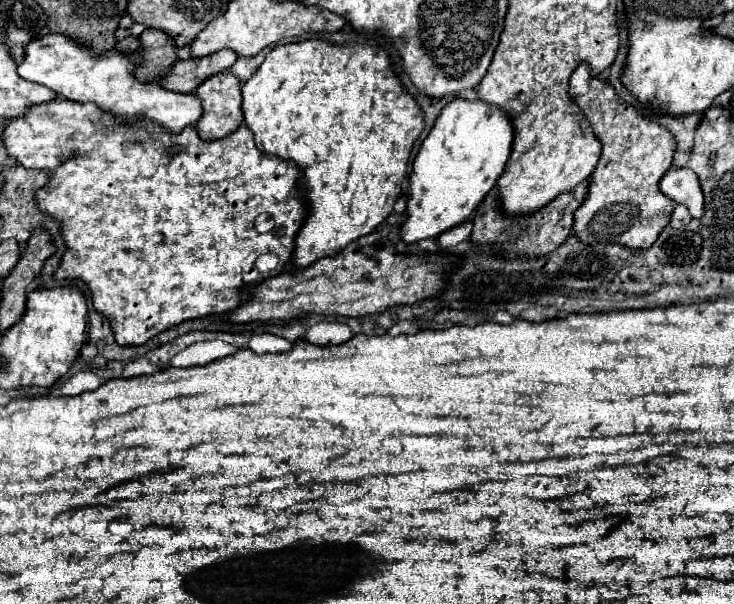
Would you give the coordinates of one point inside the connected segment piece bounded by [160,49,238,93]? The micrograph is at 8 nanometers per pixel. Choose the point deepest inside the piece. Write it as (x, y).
(184, 77)

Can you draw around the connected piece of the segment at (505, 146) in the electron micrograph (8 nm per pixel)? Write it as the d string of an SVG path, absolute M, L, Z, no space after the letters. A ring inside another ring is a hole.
M450 101L432 131L422 141L410 173L406 221L400 229L404 243L436 239L440 233L466 223L504 171L512 147L512 125L502 109L484 101Z

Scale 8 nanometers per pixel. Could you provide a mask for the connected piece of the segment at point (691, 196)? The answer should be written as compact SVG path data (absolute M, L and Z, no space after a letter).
M670 169L662 181L660 191L670 197L674 203L682 203L688 207L690 215L700 219L704 213L704 197L696 175L690 169Z

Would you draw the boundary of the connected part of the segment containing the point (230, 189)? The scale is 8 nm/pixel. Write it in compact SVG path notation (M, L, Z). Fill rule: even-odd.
M56 97L56 99L48 101L48 103L32 105L22 117L8 119L6 127L4 127L4 133L2 133L2 141L4 141L4 147L10 153L10 157L16 159L22 167L52 170L50 183L36 191L36 207L42 213L50 215L52 219L56 219L60 223L60 233L62 233L64 243L66 243L66 253L64 253L62 261L60 261L60 267L54 273L54 279L58 279L58 281L80 279L80 281L88 283L88 289L92 293L92 303L94 303L96 311L102 313L110 321L112 331L114 331L114 339L116 339L118 345L144 345L148 339L152 339L160 331L166 331L172 325L178 325L178 323L188 321L188 319L204 317L204 315L228 313L234 307L238 307L246 299L246 295L242 295L240 289L244 285L260 283L264 279L264 275L254 267L254 261L262 253L270 251L270 253L280 257L280 265L270 275L282 273L282 269L290 261L290 255L292 255L292 249L294 249L294 237L296 237L296 233L302 227L302 221L306 217L306 207L302 205L304 199L300 199L300 193L296 189L296 179L300 177L298 167L294 163L290 163L290 161L282 161L278 157L260 153L256 149L256 145L254 145L254 135L246 125L242 125L240 129L236 129L234 133L230 133L230 135L226 135L222 139L204 141L204 139L200 139L196 135L196 129L192 125L186 127L184 133L172 135L170 131L164 131L162 127L158 127L152 121L150 123L146 121L146 123L136 123L136 125L124 125L118 117L112 119L112 115L102 113L98 107L94 107L94 103L76 103L76 101ZM94 135L106 135L106 137L98 141L96 149L72 155L74 151L82 151L84 137L94 137Z

